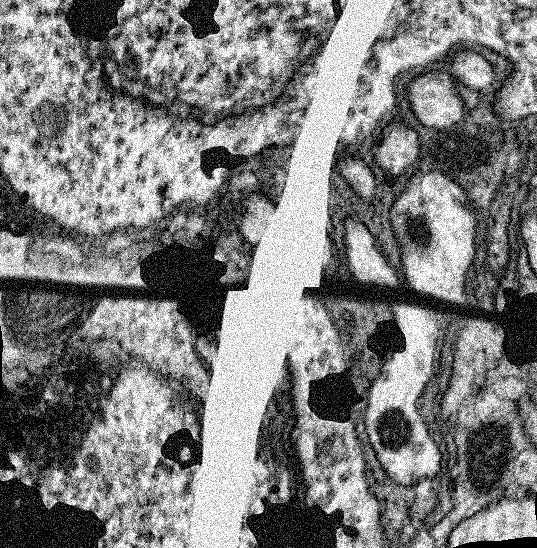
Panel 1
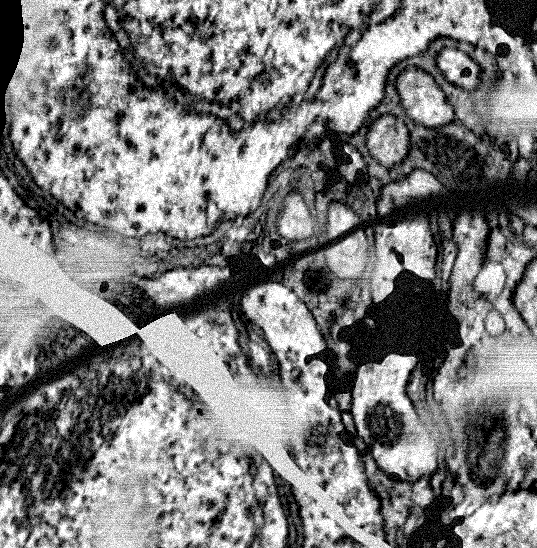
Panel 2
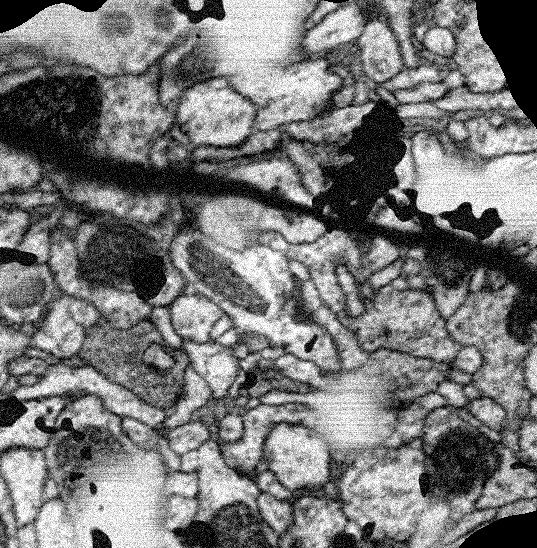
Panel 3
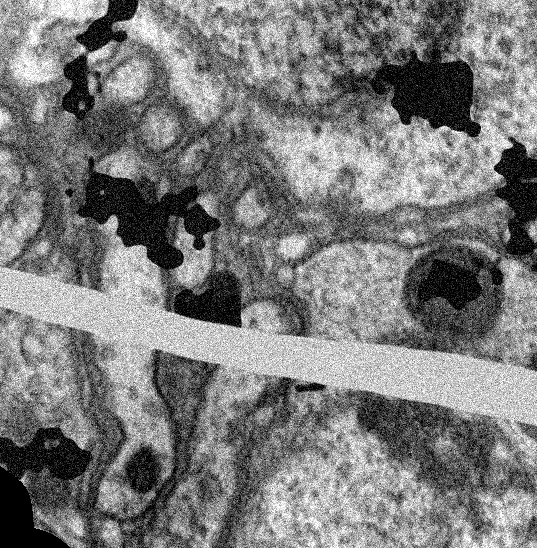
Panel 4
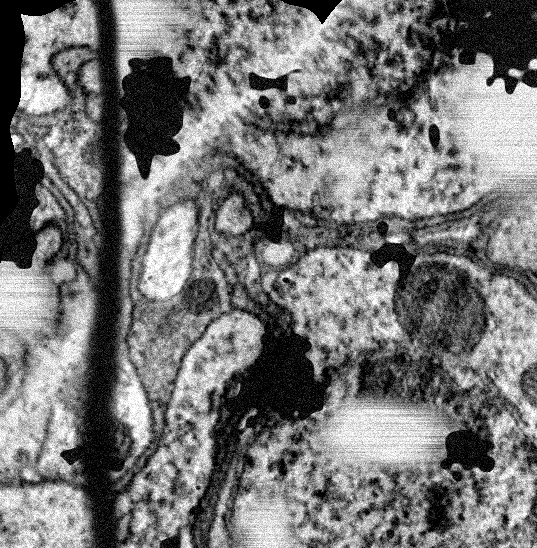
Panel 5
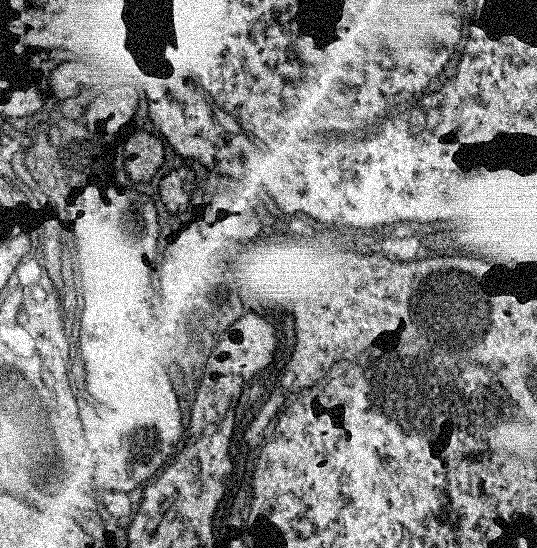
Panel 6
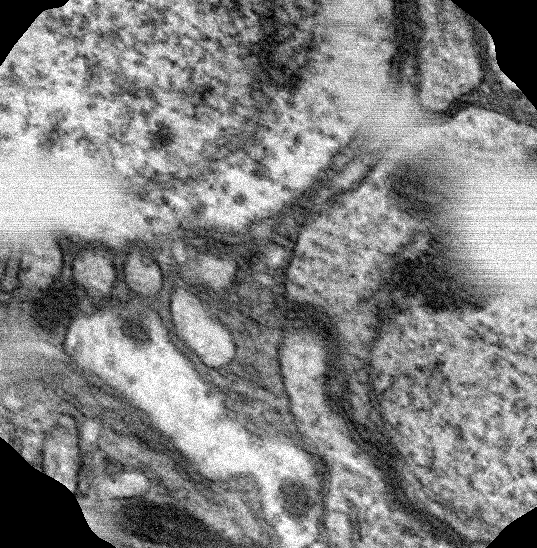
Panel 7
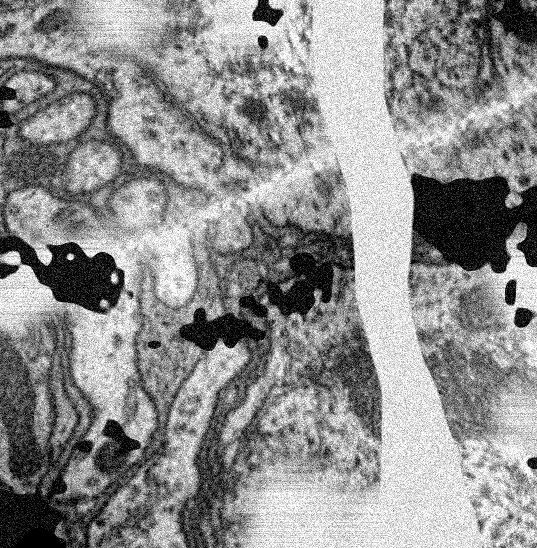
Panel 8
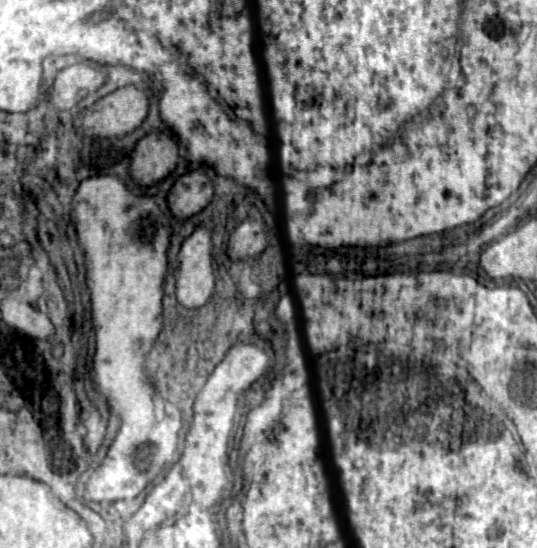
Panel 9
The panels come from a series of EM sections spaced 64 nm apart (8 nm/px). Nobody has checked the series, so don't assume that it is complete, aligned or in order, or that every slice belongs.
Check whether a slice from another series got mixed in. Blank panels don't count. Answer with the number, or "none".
3

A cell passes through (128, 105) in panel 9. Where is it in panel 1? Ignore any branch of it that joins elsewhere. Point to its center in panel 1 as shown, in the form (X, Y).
(431, 95)

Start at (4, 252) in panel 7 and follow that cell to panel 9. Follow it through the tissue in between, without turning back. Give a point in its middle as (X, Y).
(78, 81)

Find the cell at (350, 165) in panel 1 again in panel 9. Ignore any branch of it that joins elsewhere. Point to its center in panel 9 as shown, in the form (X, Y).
(191, 195)

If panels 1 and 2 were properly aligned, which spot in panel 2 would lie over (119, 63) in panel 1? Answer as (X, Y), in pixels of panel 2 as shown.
(154, 49)

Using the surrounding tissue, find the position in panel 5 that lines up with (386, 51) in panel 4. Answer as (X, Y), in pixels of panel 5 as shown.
(374, 58)

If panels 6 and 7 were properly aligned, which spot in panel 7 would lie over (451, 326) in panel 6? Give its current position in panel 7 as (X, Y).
(439, 195)

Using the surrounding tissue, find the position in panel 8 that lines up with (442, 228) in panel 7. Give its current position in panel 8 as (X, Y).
(464, 351)

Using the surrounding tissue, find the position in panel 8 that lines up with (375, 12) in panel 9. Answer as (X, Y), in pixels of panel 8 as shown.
(415, 11)

